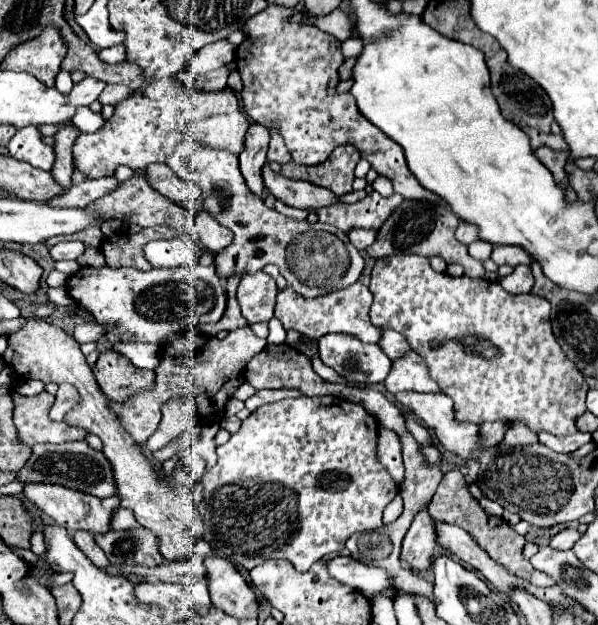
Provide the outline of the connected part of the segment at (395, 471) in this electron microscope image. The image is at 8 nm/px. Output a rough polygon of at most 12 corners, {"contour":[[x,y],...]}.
{"contour":[[381,428],[379,460],[401,484],[403,460],[399,436]]}

